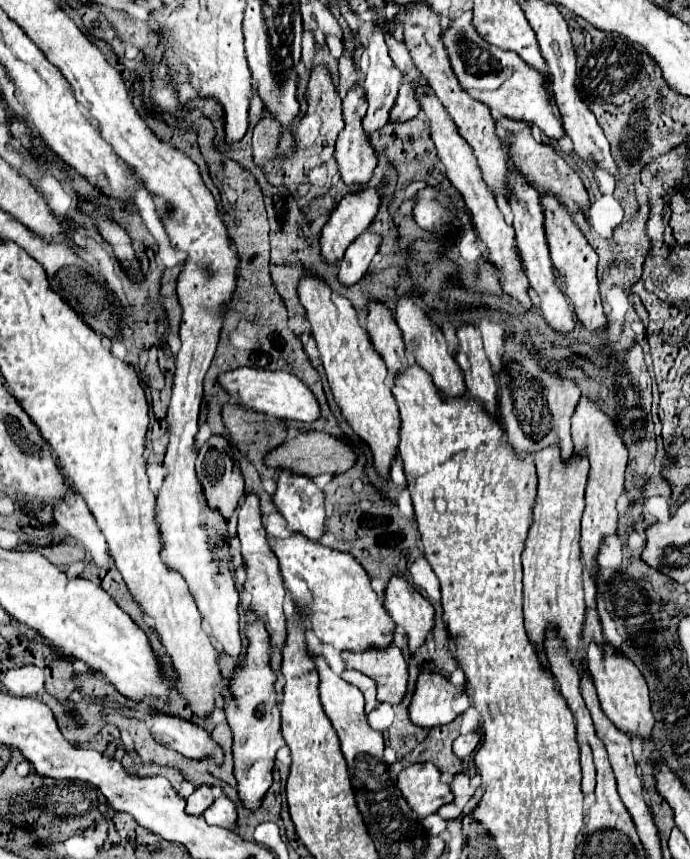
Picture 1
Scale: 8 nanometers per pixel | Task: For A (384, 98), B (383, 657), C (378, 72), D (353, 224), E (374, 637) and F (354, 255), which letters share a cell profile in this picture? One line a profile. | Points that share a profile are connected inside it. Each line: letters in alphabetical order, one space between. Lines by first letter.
A C
B
D
E
F

